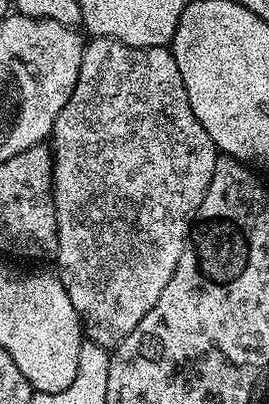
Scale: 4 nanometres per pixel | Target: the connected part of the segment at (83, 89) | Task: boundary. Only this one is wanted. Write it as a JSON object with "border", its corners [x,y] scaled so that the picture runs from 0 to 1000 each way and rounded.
{"border":[[[398,89],[346,92],[309,116],[283,223],[268,223],[268,243],[238,252],[238,272],[223,272],[208,292],[197,347],[201,507],[216,559],[208,673],[238,718],[253,718],[253,738],[268,738],[268,757],[283,757],[283,777],[305,790],[331,849],[420,866],[446,847],[461,847],[461,837],[476,837],[476,827],[491,827],[491,817],[506,817],[506,807],[520,807],[520,787],[535,787],[535,777],[550,777],[550,767],[580,757],[595,728],[610,728],[610,708],[625,708],[625,688],[654,678],[654,653],[669,649],[669,629],[684,629],[691,599],[706,589],[706,557],[721,552],[721,535],[743,520],[743,500],[758,500],[758,480],[773,480],[773,455],[788,450],[788,431],[803,421],[818,379],[796,364],[773,322],[758,322],[729,282],[714,282],[714,252],[699,252],[699,223],[684,223],[684,193],[669,193],[669,163],[654,163],[643,126],[628,116],[476,114]]]}

